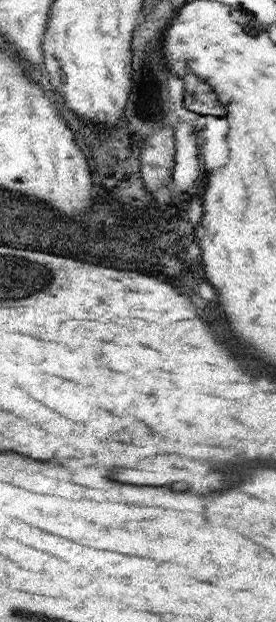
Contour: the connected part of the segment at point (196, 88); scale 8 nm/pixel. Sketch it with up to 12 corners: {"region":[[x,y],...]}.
{"region":[[185,74],[183,104],[201,116],[227,116],[209,84]]}

